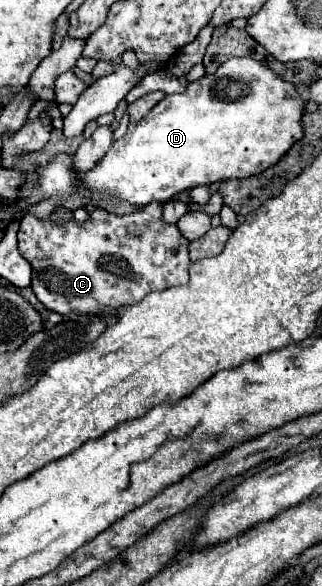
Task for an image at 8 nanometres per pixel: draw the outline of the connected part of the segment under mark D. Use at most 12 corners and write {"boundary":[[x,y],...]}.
{"boundary":[[253,58],[165,96],[87,172],[37,192],[147,206],[249,178],[301,138],[305,102]]}

